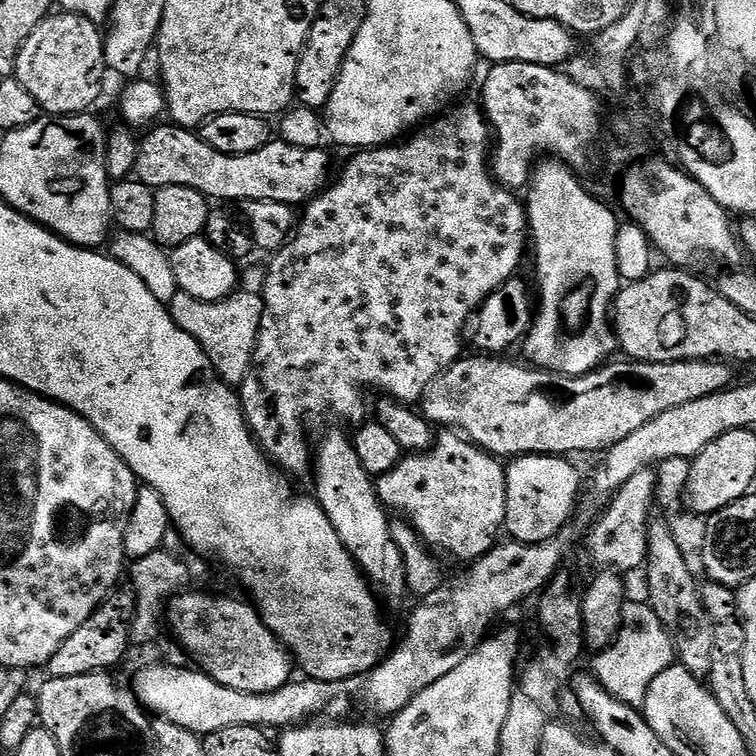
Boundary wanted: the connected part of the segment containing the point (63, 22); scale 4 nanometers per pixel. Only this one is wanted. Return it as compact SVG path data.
M61 11L47 18L26 38L16 56L14 78L38 98L38 106L49 116L84 114L100 96L104 84L104 37L101 29L84 16Z

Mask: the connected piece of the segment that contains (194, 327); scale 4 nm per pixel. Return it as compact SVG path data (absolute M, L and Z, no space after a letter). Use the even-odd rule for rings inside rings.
M237 290L218 302L202 302L180 291L174 294L170 305L176 325L186 330L186 334L190 334L190 338L194 338L194 342L198 342L202 350L206 350L206 358L210 358L217 376L233 386L244 383L252 365L252 355L258 342L263 309L263 295L250 294L243 290Z

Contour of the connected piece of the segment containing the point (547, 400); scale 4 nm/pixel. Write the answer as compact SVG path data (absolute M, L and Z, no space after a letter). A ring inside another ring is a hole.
M475 354L467 360L461 358L455 364L451 364L448 369L438 377L437 380L428 387L424 393L422 401L422 415L433 425L443 426L448 430L455 430L468 437L473 444L489 452L491 456L497 458L515 458L517 456L563 456L567 457L568 452L598 452L604 454L608 449L613 448L618 442L622 442L622 438L626 438L632 432L637 432L642 426L646 426L646 422L650 422L654 418L658 418L658 414L662 414L666 410L674 410L674 406L686 406L686 402L694 402L698 398L706 398L715 392L723 392L725 388L733 383L731 363L725 362L720 358L711 360L679 360L678 362L662 362L661 364L651 364L650 362L623 362L624 364L605 363L596 369L595 372L588 372L584 376L564 376L560 372L549 372L546 368L537 366L529 366L527 363L515 364L512 360L504 360L508 358L493 358L488 354Z

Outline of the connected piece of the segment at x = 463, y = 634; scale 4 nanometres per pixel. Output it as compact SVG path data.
M565 526L558 535L546 542L497 543L495 548L469 567L472 569L465 576L423 597L408 620L404 637L401 640L399 637L392 651L369 672L353 676L351 680L327 684L325 680L296 678L273 692L246 694L242 690L230 690L230 686L222 686L199 670L191 672L188 668L175 668L172 664L148 664L137 670L136 677L130 683L131 691L136 693L136 699L149 713L157 712L157 717L174 722L176 726L182 726L201 738L230 726L287 730L313 718L323 717L320 715L327 708L332 712L344 712L355 696L370 711L391 718L426 686L432 686L438 682L438 678L450 674L458 662L465 660L476 645L485 639L489 631L487 628L503 612L510 611L523 596L535 597L547 588L548 581L561 569L560 562L575 540L575 530L572 526Z

